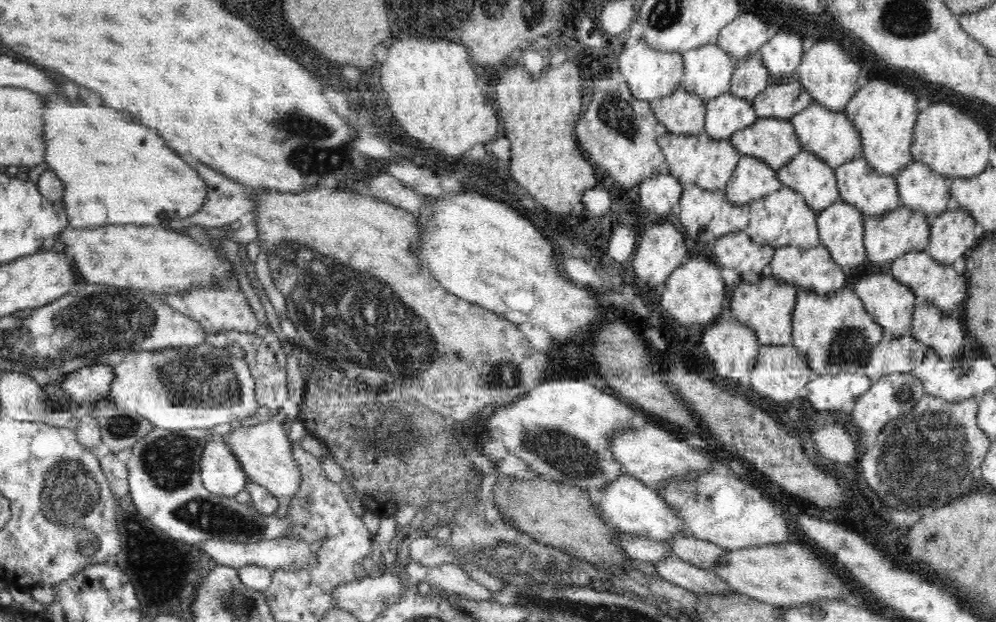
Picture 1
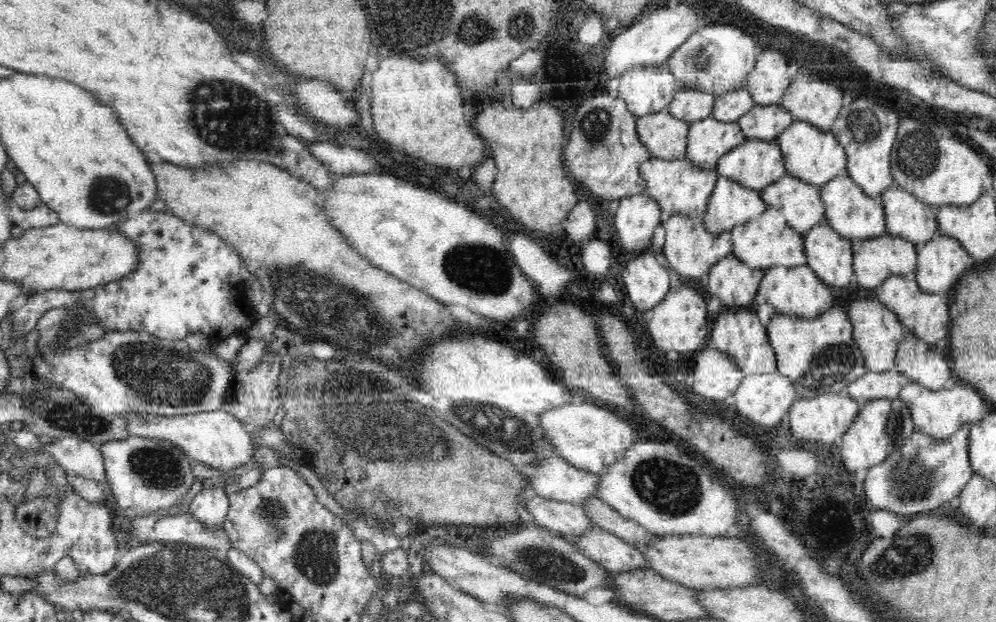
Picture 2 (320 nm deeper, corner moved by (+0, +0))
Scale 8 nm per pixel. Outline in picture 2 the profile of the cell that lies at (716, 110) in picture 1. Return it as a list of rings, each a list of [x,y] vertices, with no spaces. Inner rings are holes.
[[[712,116],[691,123],[686,156],[708,170],[717,168],[718,159],[746,140],[739,122],[721,122]]]

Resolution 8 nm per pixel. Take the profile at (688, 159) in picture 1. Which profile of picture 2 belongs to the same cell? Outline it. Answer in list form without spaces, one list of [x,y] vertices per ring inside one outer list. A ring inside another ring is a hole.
[[[651,156],[640,166],[643,178],[648,182],[647,194],[658,199],[662,207],[663,222],[674,213],[686,213],[686,215],[703,216],[708,208],[708,202],[712,198],[712,192],[716,188],[716,182],[720,176],[717,168],[708,170],[695,164],[688,156],[683,159],[660,159]]]

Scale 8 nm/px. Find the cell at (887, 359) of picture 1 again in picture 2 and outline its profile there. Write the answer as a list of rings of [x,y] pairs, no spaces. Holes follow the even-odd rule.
[[[895,366],[882,372],[867,370],[866,374],[848,384],[844,392],[854,398],[861,408],[876,397],[890,397],[890,399],[898,397],[909,381],[908,376],[900,372],[900,369],[896,370]]]

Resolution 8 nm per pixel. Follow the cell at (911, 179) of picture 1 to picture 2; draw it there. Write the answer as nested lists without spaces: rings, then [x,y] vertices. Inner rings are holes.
[[[895,184],[882,194],[886,211],[886,232],[906,237],[921,246],[938,234],[938,209],[908,189]]]

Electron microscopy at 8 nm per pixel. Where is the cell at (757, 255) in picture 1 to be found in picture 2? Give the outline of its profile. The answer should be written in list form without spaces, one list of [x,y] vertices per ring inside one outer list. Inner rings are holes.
[[[731,252],[717,260],[708,274],[710,296],[719,298],[723,307],[734,308],[754,305],[765,270],[740,261]]]

